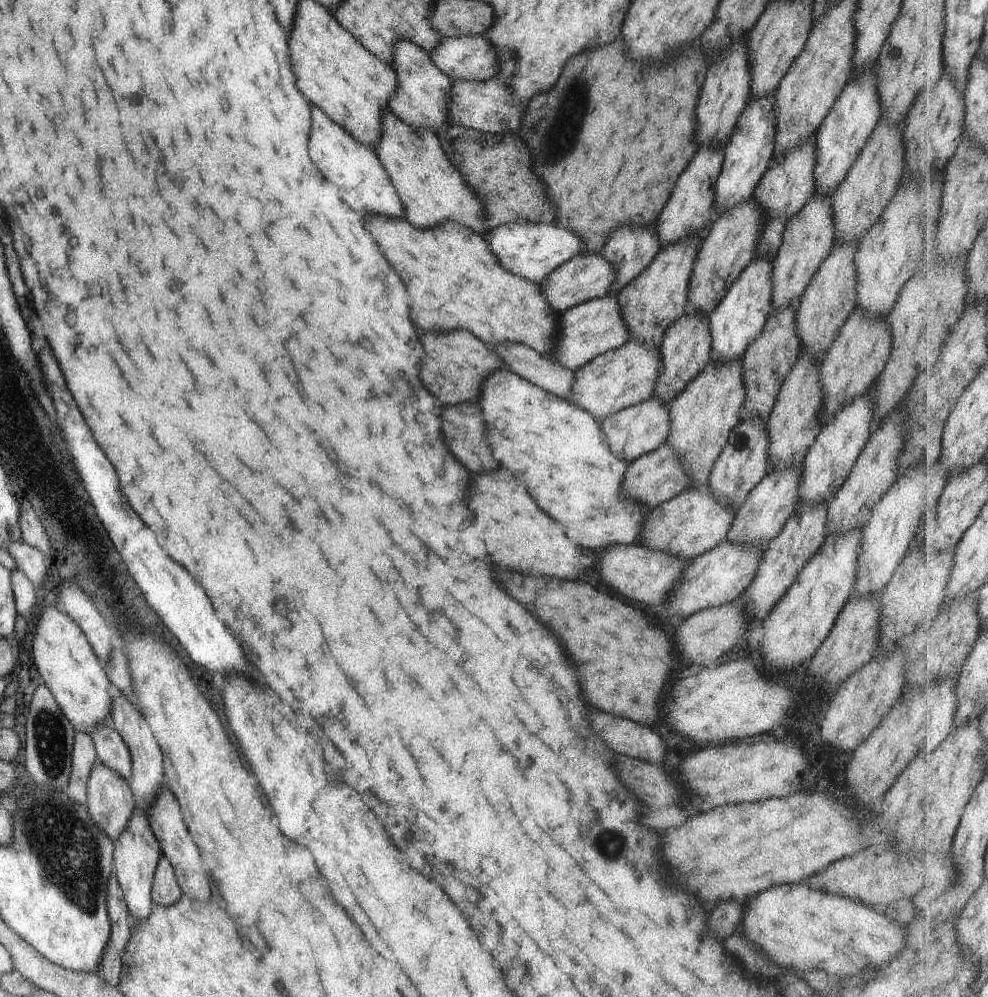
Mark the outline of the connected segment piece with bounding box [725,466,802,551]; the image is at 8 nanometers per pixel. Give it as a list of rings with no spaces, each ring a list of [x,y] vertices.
[[[801,466],[796,468],[769,468],[761,481],[747,494],[742,505],[735,511],[735,518],[725,539],[729,542],[759,542],[761,550],[765,551],[771,538],[779,534],[787,518],[796,510],[798,504],[797,488],[801,480]]]

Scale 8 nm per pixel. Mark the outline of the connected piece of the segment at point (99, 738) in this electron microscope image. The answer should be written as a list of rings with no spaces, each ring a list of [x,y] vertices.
[[[103,723],[91,730],[90,738],[95,748],[96,761],[128,782],[131,777],[131,758],[120,735],[107,723]]]

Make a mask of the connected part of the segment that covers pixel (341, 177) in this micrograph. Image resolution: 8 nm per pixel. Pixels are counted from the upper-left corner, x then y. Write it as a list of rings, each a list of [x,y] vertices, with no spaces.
[[[311,108],[311,132],[309,132],[309,158],[317,170],[337,186],[339,198],[351,206],[351,210],[363,214],[383,214],[389,218],[405,218],[401,200],[397,197],[389,176],[384,172],[371,147],[356,142],[331,122],[319,108]]]

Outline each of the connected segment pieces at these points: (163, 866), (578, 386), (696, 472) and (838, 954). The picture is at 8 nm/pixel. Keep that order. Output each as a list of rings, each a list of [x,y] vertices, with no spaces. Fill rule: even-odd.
[[[161,855],[152,877],[150,900],[152,904],[157,904],[157,906],[169,906],[169,904],[177,902],[179,896],[181,896],[181,892],[173,868],[167,858]]]
[[[629,339],[617,349],[597,355],[573,373],[569,401],[601,422],[603,418],[623,408],[648,400],[652,396],[659,368],[661,358],[657,348]]]
[[[711,358],[705,364],[705,368],[685,384],[685,388],[681,390],[678,397],[673,398],[667,404],[669,410],[669,434],[667,434],[666,444],[676,451],[681,466],[685,466],[685,470],[689,472],[689,478],[691,478],[689,487],[708,484],[710,470],[715,460],[717,460],[717,456],[721,454],[721,450],[725,447],[733,426],[741,421],[738,413],[743,405],[743,400],[745,400],[745,384],[743,384],[742,358],[725,362]]]
[[[785,884],[785,886],[773,886],[763,892],[759,892],[749,904],[745,906],[741,928],[743,936],[749,940],[749,944],[759,950],[761,954],[769,954],[769,960],[787,971],[811,972],[811,970],[825,972],[830,978],[839,976],[849,978],[857,976],[862,969],[871,968],[877,970],[877,966],[889,962],[889,958],[897,952],[903,938],[899,938],[899,928],[895,922],[889,922],[881,912],[873,912],[869,906],[856,902],[846,897],[835,896],[813,890],[803,884]]]

